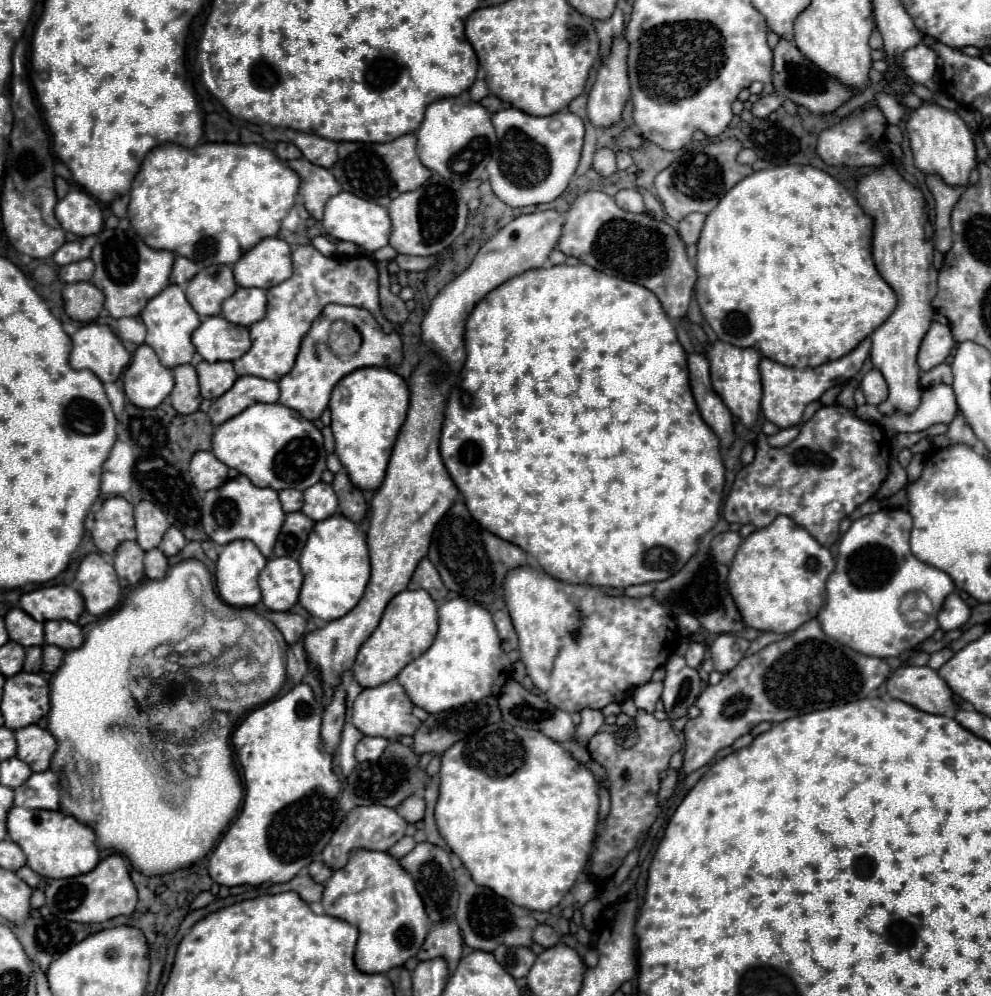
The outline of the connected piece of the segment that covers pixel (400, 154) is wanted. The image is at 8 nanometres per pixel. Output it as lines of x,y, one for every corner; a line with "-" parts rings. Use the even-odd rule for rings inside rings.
412,133
390,143
338,143
338,163
334,163
332,173
342,185
342,191
378,203
380,207
388,207
396,197
396,191
414,191
432,175
432,171
426,169
416,155
416,135

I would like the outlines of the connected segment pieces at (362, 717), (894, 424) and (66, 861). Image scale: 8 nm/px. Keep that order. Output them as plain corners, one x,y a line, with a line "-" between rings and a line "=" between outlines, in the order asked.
396,679
382,683
378,687
364,689
352,707
352,723
356,729
360,729
364,735
378,735
378,737
400,737
400,735
412,735
420,721
412,715
412,701
406,697
404,689
=
936,385
924,389
920,407
912,415
884,415
880,425
886,433
918,433
932,425
950,425
958,413
958,403
950,385
=
12,807
8,811
8,835
18,843
28,859
28,867
46,879
66,879
92,871
98,865
98,849
94,845
92,827
76,821
62,811

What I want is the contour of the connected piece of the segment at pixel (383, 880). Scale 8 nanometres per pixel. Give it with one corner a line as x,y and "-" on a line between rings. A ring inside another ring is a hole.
366,849
352,851
346,867
334,871
332,877
326,881
322,907
324,913
342,919
358,929
360,937
356,945
356,967
364,973
386,973
392,967
404,965
410,957
416,957
428,935
428,915
414,887
414,879
410,879
410,873
400,865
398,859
394,859
390,853
384,851
366,851

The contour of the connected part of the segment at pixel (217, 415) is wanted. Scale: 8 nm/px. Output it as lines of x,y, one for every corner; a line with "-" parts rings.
238,377
232,389
212,403
208,415
214,425
220,425
230,417
242,413
252,403
276,403
278,395
278,383
274,381
260,377

